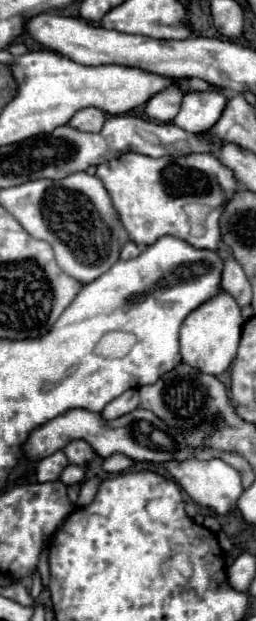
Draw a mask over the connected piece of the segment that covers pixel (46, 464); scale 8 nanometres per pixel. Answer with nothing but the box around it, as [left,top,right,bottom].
[36,451,68,483]

